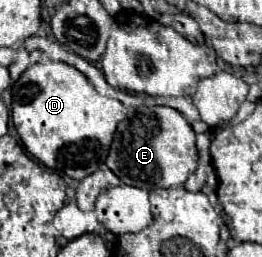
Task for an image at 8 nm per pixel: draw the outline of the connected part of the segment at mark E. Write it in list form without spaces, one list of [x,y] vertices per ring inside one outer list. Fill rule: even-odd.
[[[143,106],[127,112],[127,120],[117,126],[105,164],[121,184],[149,192],[153,188],[181,186],[195,170],[197,160],[199,156],[191,124],[167,106]]]

